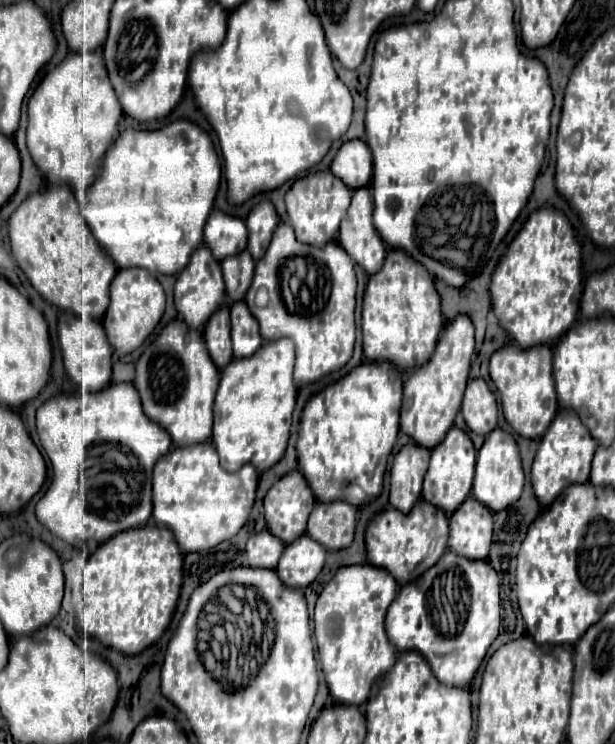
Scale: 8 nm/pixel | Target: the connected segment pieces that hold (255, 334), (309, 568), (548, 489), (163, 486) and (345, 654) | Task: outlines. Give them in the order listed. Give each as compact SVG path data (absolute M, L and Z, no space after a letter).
M245 301L231 305L231 339L235 357L253 355L263 343L263 337L259 335L259 323L255 323L255 317Z
M301 535L299 539L295 539L295 543L285 545L285 551L277 565L279 579L287 587L305 589L323 569L325 555L327 551L323 551L323 547L315 543L315 539Z
M559 409L557 417L553 419L547 433L539 439L539 447L537 447L533 469L531 469L533 489L535 489L535 495L541 501L541 505L545 505L545 507L551 505L555 501L555 497L567 485L585 483L589 479L595 447L597 447L597 443L595 443L595 439L591 439L591 433L581 423L579 415L575 415L575 411Z
M211 441L187 445L187 447L173 447L167 455L159 457L159 463L155 463L153 471L153 521L157 525L167 525L183 553L189 551L207 551L215 545L219 545L225 539L231 539L239 533L239 529L249 519L253 501L255 501L255 489L257 489L257 471L247 463L247 467L241 467L237 473L229 473L221 469L219 455L215 455L215 447Z
M369 563L339 567L333 579L325 583L315 605L313 623L323 673L337 703L361 705L367 701L373 681L393 667L397 649L387 639L385 613L395 593L395 579L383 567L371 567Z

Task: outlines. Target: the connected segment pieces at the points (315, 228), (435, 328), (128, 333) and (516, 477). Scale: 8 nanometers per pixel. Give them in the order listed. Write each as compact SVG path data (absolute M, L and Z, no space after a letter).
M315 171L297 179L285 195L289 223L295 229L297 239L315 247L323 247L325 243L335 241L339 223L351 205L351 195L353 195L353 189L349 189L331 171Z
M391 249L387 251L387 259L383 261L383 267L369 277L365 297L363 297L363 351L369 361L391 361L399 369L413 369L417 365L423 365L437 343L439 331L443 329L443 315L439 305L439 293L435 291L433 277L427 273L427 269L421 263L415 263L405 251Z
M127 267L127 271L117 271L111 283L111 303L101 323L113 349L125 355L137 349L149 337L149 333L159 323L163 311L165 311L165 293L161 283L149 271L143 271L143 267Z
M493 429L487 437L483 447L477 455L477 467L475 467L475 479L473 479L473 497L487 505L491 511L501 511L515 503L521 497L523 491L523 467L519 457L519 447L511 433L503 429Z

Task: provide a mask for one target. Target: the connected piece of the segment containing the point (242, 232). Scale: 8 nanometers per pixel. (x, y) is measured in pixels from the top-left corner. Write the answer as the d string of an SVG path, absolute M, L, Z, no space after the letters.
M213 209L205 225L203 243L213 251L215 259L221 261L247 247L247 227L243 219L227 215L221 209Z

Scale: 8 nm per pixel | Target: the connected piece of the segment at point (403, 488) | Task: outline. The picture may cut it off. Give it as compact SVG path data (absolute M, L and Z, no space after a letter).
M407 443L393 459L389 503L407 513L421 499L421 483L429 463L429 449Z

